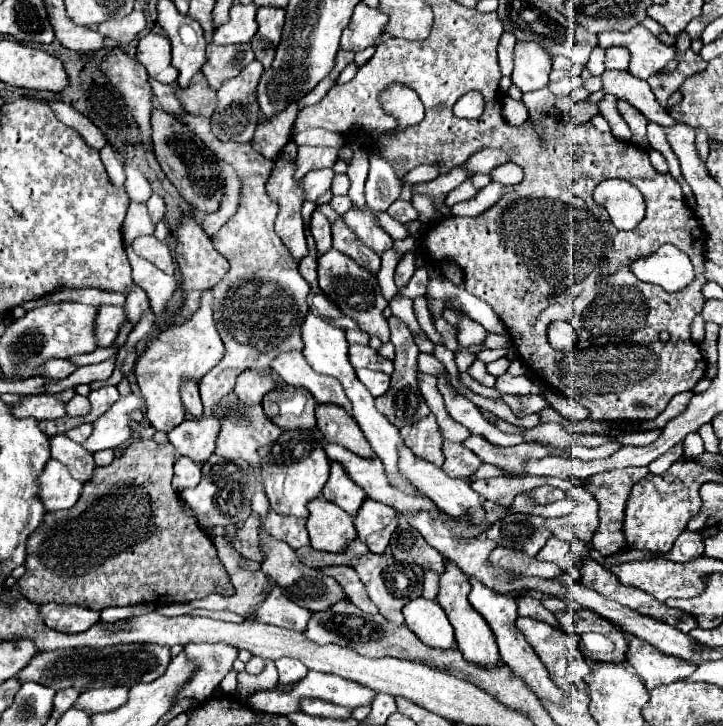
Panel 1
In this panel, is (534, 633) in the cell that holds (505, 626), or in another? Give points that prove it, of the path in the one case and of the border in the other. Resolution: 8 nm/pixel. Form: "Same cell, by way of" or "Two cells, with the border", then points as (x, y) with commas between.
Two cells, with the border (518, 617), (515, 622), (516, 627), (531, 645), (531, 648), (535, 650), (535, 654), (539, 656), (541, 662), (545, 665), (551, 680), (556, 684)

